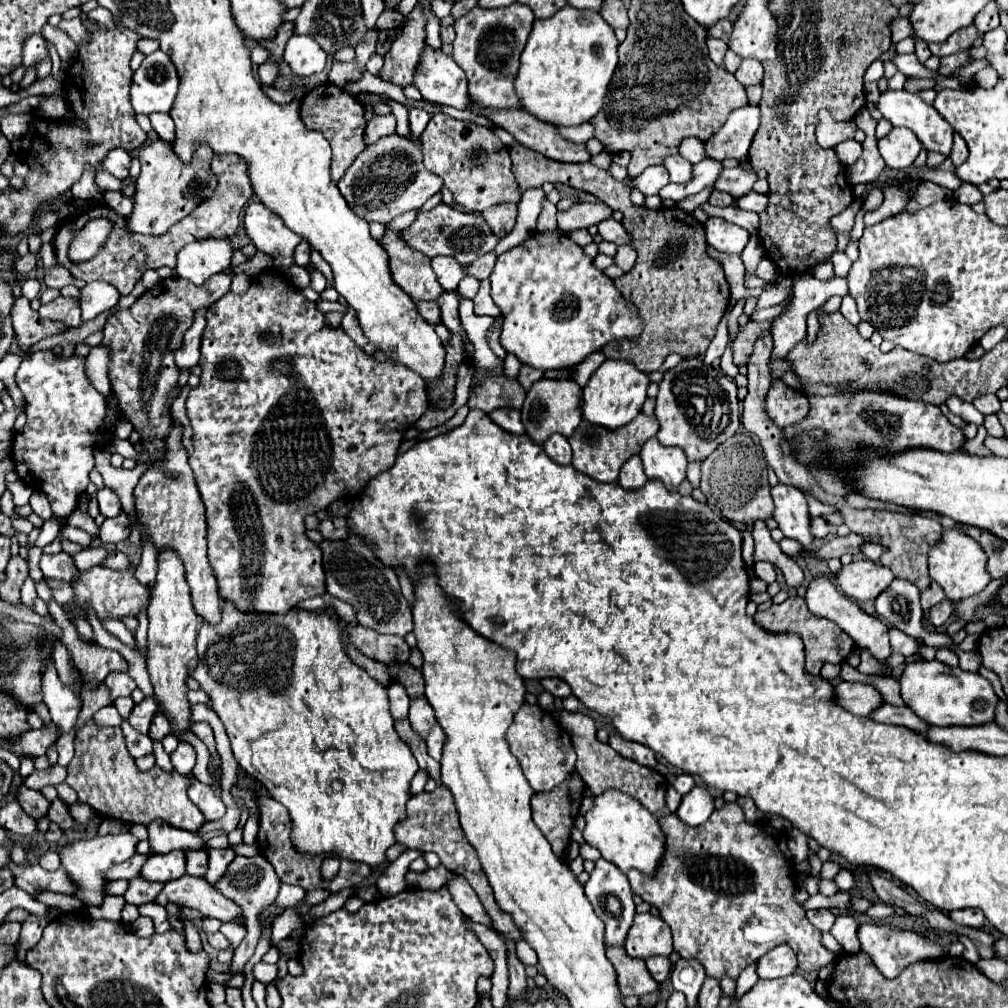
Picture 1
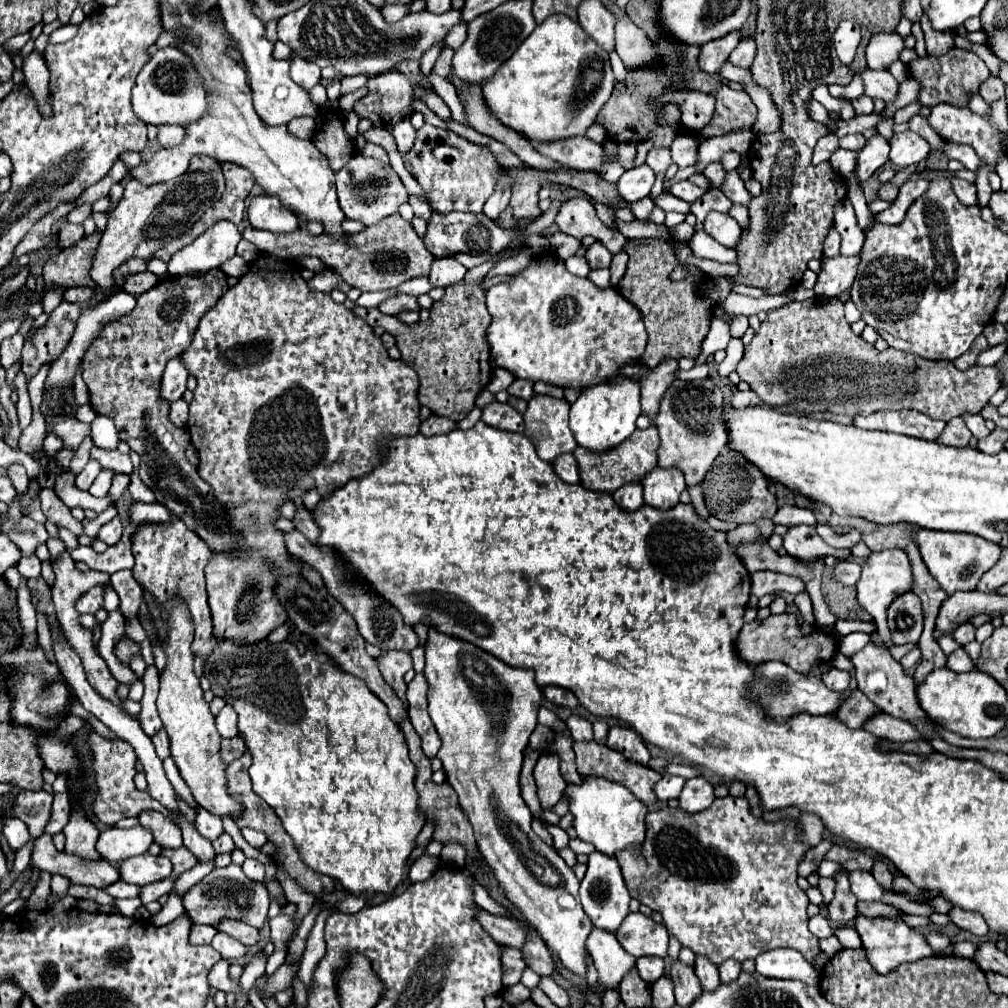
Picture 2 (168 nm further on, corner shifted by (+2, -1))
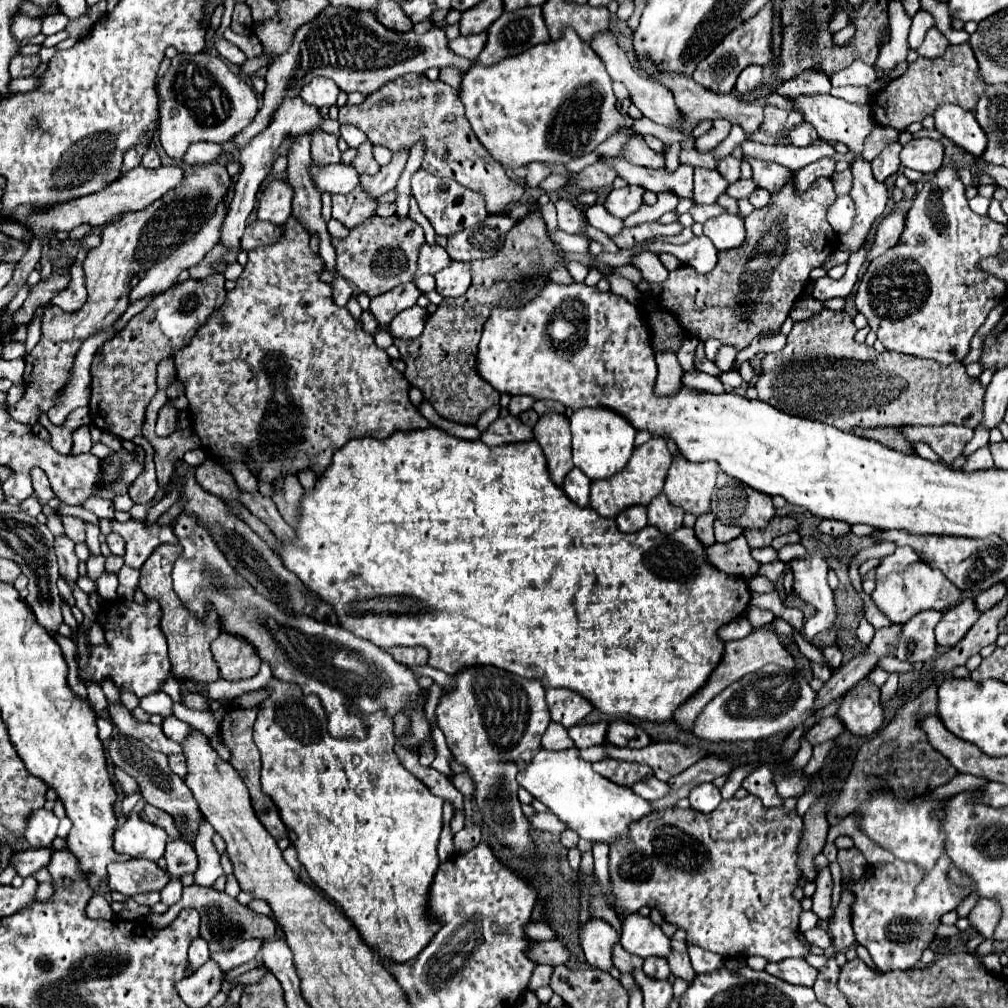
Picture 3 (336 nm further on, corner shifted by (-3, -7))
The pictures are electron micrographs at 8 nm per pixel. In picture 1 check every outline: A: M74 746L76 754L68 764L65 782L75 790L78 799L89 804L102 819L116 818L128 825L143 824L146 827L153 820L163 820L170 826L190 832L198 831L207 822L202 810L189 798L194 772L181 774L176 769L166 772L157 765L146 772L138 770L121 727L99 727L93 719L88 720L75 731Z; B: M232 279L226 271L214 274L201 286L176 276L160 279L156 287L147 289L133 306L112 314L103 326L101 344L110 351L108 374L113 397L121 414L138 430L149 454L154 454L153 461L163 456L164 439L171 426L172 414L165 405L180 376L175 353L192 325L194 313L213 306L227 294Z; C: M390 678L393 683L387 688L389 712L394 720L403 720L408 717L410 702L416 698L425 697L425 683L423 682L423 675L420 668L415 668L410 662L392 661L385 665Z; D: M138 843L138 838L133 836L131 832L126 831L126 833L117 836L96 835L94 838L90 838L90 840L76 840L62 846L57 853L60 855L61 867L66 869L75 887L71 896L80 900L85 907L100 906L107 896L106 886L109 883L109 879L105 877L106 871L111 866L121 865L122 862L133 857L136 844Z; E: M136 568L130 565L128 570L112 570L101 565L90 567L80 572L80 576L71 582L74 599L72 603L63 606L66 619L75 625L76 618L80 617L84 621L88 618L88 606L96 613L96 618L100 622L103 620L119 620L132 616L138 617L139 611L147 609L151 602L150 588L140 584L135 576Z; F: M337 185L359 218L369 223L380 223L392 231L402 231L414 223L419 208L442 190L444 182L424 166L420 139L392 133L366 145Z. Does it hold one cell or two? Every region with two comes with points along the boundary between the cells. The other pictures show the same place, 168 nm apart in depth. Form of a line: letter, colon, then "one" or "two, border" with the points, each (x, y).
A: one
B: one
C: two, border (393, 682), (398, 681), (403, 686), (410, 701)
D: one
E: one
F: two, border (417, 210), (410, 209), (405, 211), (385, 225)

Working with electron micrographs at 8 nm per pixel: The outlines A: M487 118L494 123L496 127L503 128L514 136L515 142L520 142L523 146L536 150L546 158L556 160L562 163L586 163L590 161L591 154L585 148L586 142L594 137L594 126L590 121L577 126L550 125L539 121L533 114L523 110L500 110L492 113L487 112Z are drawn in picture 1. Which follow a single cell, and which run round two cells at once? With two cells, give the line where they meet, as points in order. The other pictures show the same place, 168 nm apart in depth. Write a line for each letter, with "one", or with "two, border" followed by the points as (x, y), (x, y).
A: two, border (554, 125), (554, 129), (559, 134), (574, 142), (583, 144)

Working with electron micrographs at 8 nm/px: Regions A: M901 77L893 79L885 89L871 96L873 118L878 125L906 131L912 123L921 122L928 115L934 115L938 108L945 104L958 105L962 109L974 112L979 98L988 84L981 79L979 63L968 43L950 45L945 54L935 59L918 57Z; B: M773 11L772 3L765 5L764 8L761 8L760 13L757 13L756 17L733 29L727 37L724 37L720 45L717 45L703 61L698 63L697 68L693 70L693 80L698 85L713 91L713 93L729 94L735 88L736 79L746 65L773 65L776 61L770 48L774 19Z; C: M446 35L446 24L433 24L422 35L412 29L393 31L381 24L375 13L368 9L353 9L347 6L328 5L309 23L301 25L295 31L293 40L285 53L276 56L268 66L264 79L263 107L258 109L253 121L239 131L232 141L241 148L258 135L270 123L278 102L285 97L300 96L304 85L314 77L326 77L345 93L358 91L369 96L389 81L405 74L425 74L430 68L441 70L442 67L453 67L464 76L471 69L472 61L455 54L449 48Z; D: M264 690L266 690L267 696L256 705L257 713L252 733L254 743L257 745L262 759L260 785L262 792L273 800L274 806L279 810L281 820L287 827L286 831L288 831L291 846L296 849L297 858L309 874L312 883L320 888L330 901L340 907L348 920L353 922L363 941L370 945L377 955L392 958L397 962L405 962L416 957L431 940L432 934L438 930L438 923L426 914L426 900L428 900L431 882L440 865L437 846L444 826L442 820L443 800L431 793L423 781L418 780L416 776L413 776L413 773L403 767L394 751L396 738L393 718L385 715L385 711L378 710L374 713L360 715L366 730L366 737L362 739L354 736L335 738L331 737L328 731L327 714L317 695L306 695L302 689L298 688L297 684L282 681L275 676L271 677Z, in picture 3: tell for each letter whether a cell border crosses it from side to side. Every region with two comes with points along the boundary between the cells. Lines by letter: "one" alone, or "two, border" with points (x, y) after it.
A: one
B: one
C: one
D: one

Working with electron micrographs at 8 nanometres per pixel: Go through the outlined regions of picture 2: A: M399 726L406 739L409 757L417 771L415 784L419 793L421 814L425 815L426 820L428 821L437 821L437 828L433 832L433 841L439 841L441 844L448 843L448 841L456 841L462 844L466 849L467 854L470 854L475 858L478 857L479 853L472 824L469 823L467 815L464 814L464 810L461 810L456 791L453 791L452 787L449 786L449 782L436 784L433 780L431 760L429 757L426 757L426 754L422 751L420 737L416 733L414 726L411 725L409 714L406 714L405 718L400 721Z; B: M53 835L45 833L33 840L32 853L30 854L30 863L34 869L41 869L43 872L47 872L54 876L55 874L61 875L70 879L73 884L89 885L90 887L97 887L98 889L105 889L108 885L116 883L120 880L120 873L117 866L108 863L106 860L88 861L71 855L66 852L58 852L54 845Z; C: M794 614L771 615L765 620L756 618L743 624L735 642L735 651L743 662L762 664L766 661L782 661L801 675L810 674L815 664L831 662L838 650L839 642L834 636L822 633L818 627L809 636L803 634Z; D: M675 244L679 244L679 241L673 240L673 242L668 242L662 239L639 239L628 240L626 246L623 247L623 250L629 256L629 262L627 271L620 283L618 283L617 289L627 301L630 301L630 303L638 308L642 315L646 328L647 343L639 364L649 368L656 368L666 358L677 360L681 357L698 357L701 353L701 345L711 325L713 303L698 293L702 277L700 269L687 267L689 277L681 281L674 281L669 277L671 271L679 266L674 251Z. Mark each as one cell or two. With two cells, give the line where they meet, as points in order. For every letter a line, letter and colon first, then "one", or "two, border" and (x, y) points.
A: one
B: one
C: one
D: one

